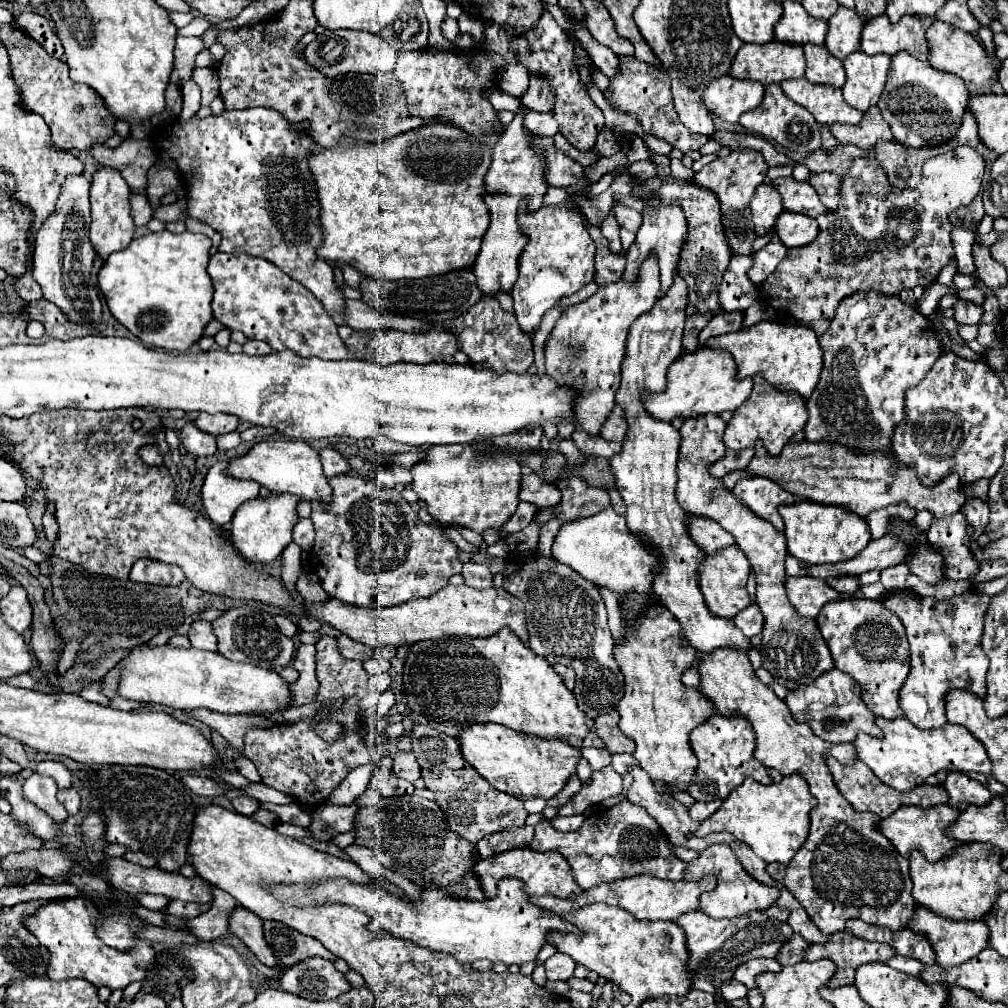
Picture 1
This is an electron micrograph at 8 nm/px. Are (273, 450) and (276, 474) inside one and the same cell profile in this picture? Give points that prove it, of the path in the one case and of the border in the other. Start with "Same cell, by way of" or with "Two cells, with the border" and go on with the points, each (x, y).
Same cell, by way of (275, 462)

